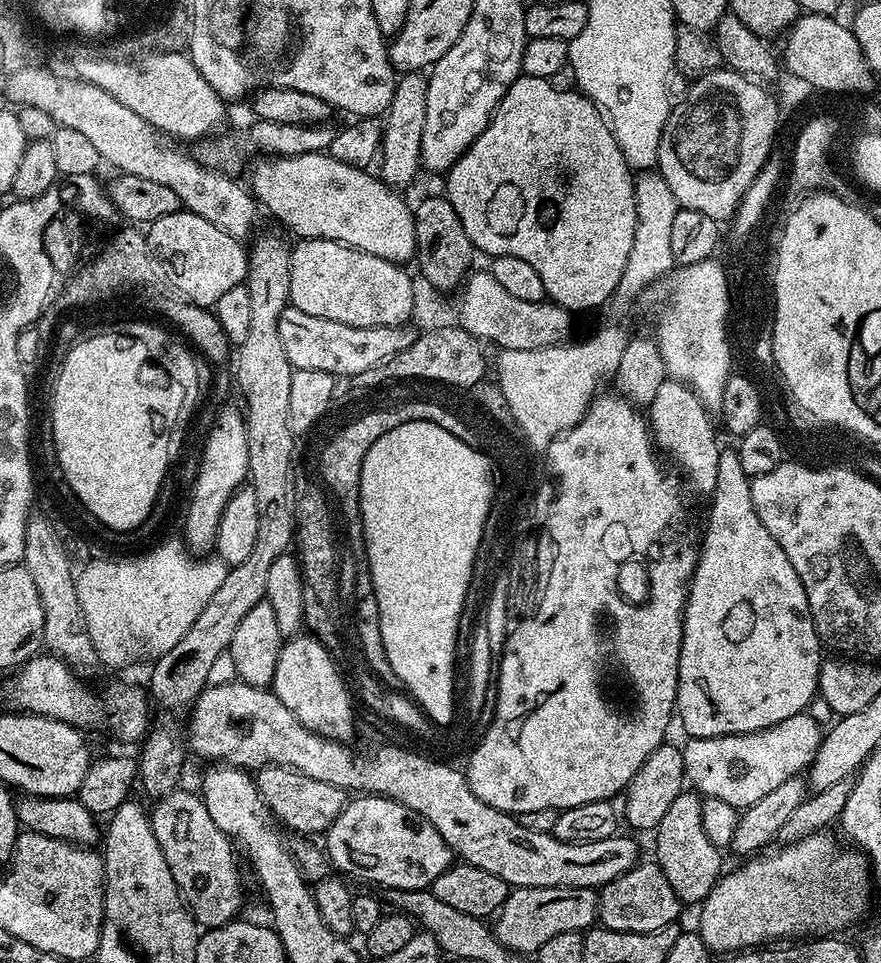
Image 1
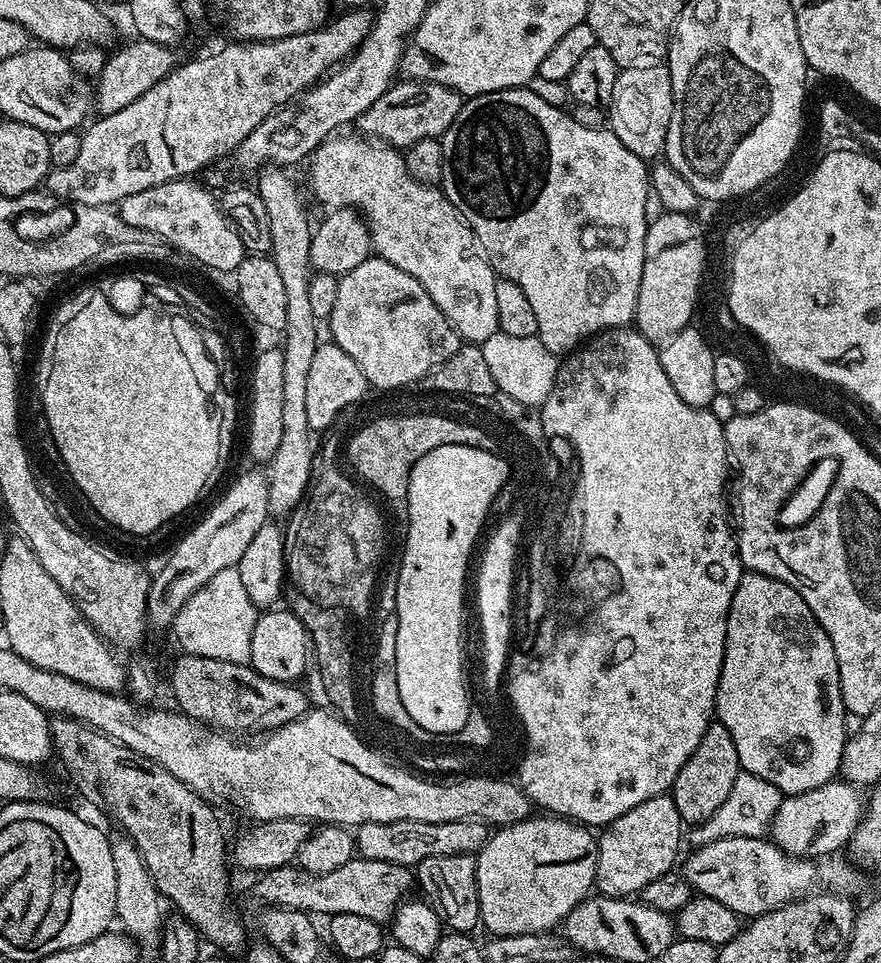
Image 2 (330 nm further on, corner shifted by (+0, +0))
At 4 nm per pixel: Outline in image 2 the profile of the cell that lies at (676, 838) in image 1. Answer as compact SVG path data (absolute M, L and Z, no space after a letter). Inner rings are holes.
M719 722L709 723L706 734L700 736L690 758L686 758L683 766L676 769L676 777L670 785L670 795L674 806L678 806L681 821L688 826L705 824L718 806L730 798L730 790L734 790L734 782L741 775L738 750L734 747L734 738L730 738L730 730Z

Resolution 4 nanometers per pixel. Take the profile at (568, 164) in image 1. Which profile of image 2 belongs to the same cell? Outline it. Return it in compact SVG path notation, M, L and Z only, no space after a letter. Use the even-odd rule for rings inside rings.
M531 87L523 88L507 88L506 90L498 90L497 92L487 92L481 96L473 96L465 99L460 105L460 113L458 118L454 118L454 122L445 130L440 145L442 146L442 154L444 155L444 178L442 181L442 191L448 201L463 214L464 220L470 227L472 233L476 235L476 243L480 245L492 269L496 272L497 277L514 282L518 286L522 286L522 290L526 293L526 299L529 300L530 306L534 309L534 315L538 318L538 330L536 335L540 337L542 346L546 346L546 350L557 354L567 354L573 350L579 349L589 338L603 334L607 328L623 328L631 325L636 319L636 303L638 302L638 286L642 282L642 266L644 265L644 243L646 242L646 234L648 233L649 220L646 218L646 194L650 190L650 168L645 161L640 160L637 154L632 154L630 150L622 144L616 137L614 131L607 128L591 128L588 124L583 124L580 120L575 120L572 116L567 116L560 108L555 108L550 101L544 96L539 96L536 92L531 92Z

